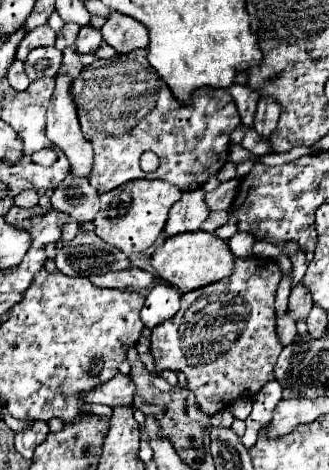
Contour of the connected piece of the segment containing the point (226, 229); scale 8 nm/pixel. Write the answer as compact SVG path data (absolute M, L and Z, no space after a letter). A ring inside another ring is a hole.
M229 215L228 222L215 231L215 235L224 241L229 240L237 232L237 218Z

